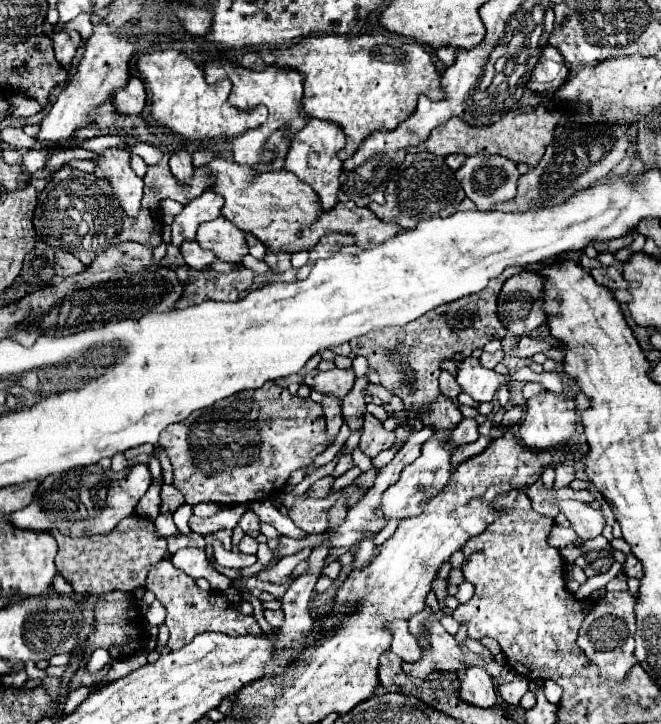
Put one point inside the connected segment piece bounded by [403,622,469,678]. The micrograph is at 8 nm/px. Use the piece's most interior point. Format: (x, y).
(445, 655)

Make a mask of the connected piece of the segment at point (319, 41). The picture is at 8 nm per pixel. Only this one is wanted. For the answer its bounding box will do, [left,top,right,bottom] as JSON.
[273,36,445,160]

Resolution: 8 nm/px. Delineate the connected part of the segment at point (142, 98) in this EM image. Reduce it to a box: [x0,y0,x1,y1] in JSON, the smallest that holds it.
[115,76,147,114]

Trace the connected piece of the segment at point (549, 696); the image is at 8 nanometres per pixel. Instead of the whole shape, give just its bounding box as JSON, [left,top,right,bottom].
[543,680,563,704]

